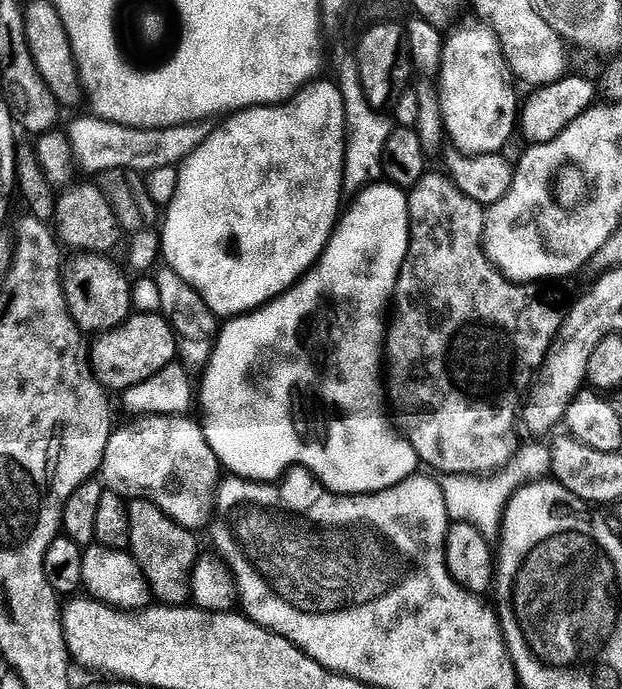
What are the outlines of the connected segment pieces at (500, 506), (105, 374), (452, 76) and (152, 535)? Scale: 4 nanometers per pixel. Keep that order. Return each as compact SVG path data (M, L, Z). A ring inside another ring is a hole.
M547 451L528 452L525 456L519 456L517 455L515 460L499 474L488 474L485 476L441 475L439 477L440 489L446 498L446 510L449 517L453 521L472 525L486 538L499 537L502 532L504 512L508 509L508 501L529 482L543 477L540 475L546 472L546 465L550 460Z
M133 314L118 328L111 328L108 332L101 332L92 344L92 368L96 371L95 383L105 390L122 394L128 388L146 382L154 374L167 368L178 356L177 338L172 333L172 327L160 314Z
M479 27L458 32L452 37L449 35L445 39L444 61L438 77L438 85L440 84L438 99L444 115L444 131L447 139L457 153L463 153L468 157L503 153L512 131L515 133L518 128L518 100L516 104L516 92L512 89L513 81L508 77L510 71L500 50L499 38L490 27Z
M132 500L128 506L130 514L130 542L128 548L138 566L148 579L153 597L164 606L184 606L192 594L192 572L202 555L197 533L169 520L158 506L149 500Z

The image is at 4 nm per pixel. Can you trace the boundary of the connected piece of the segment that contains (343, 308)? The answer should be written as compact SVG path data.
M377 182L371 187L367 187L363 192L355 197L354 202L356 205L352 209L345 211L343 215L339 217L338 223L333 231L332 239L329 240L328 244L324 248L324 252L320 256L320 259L284 293L283 296L276 297L275 300L268 301L263 308L256 309L255 312L251 314L245 314L242 316L237 316L235 318L229 319L228 324L219 329L218 335L214 340L214 347L212 350L212 356L208 359L206 367L203 369L204 372L204 385L201 386L200 390L198 388L198 404L204 407L204 420L202 419L202 427L206 438L210 442L210 446L214 450L214 454L219 458L221 465L225 469L228 468L236 476L245 476L243 479L248 482L265 482L264 480L276 480L280 475L283 474L287 468L305 468L308 472L313 472L322 483L328 487L327 491L332 494L343 494L346 496L362 496L369 492L381 492L387 488L392 488L396 484L401 484L405 478L408 476L417 475L418 472L418 461L416 458L416 451L414 446L410 446L410 442L401 436L395 423L390 419L389 409L386 407L386 384L382 379L382 369L386 364L386 316L384 320L384 311L389 311L390 305L394 300L394 293L396 291L396 283L398 282L398 274L402 270L402 262L406 258L406 250L408 249L408 197L406 195L405 189L398 188L394 184L387 182Z

